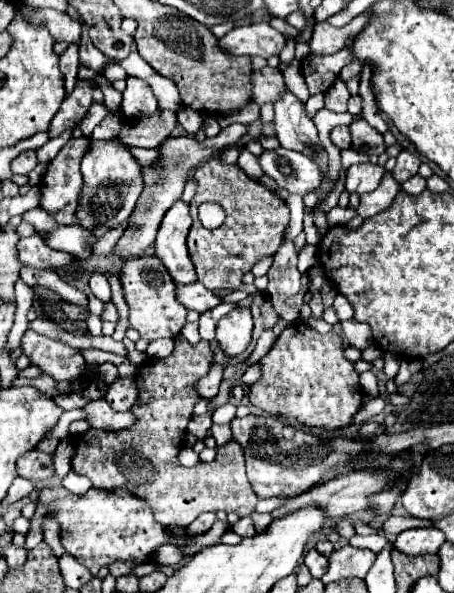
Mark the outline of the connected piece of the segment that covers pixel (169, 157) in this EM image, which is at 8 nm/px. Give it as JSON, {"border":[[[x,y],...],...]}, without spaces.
{"border":[[[233,123],[225,129],[221,129],[221,133],[217,137],[205,139],[205,141],[197,141],[195,137],[167,137],[165,141],[161,141],[159,145],[159,163],[155,167],[143,167],[143,191],[139,195],[139,203],[135,203],[135,211],[129,217],[129,225],[123,231],[123,235],[119,237],[117,245],[113,247],[113,255],[119,261],[127,261],[127,259],[135,259],[139,255],[145,255],[145,251],[153,245],[159,223],[163,219],[163,215],[167,213],[167,209],[181,199],[185,181],[189,179],[189,173],[199,167],[199,163],[203,163],[205,159],[213,157],[213,153],[217,153],[217,149],[223,149],[231,143],[235,143],[241,135],[245,135],[245,125],[241,123]]]}

